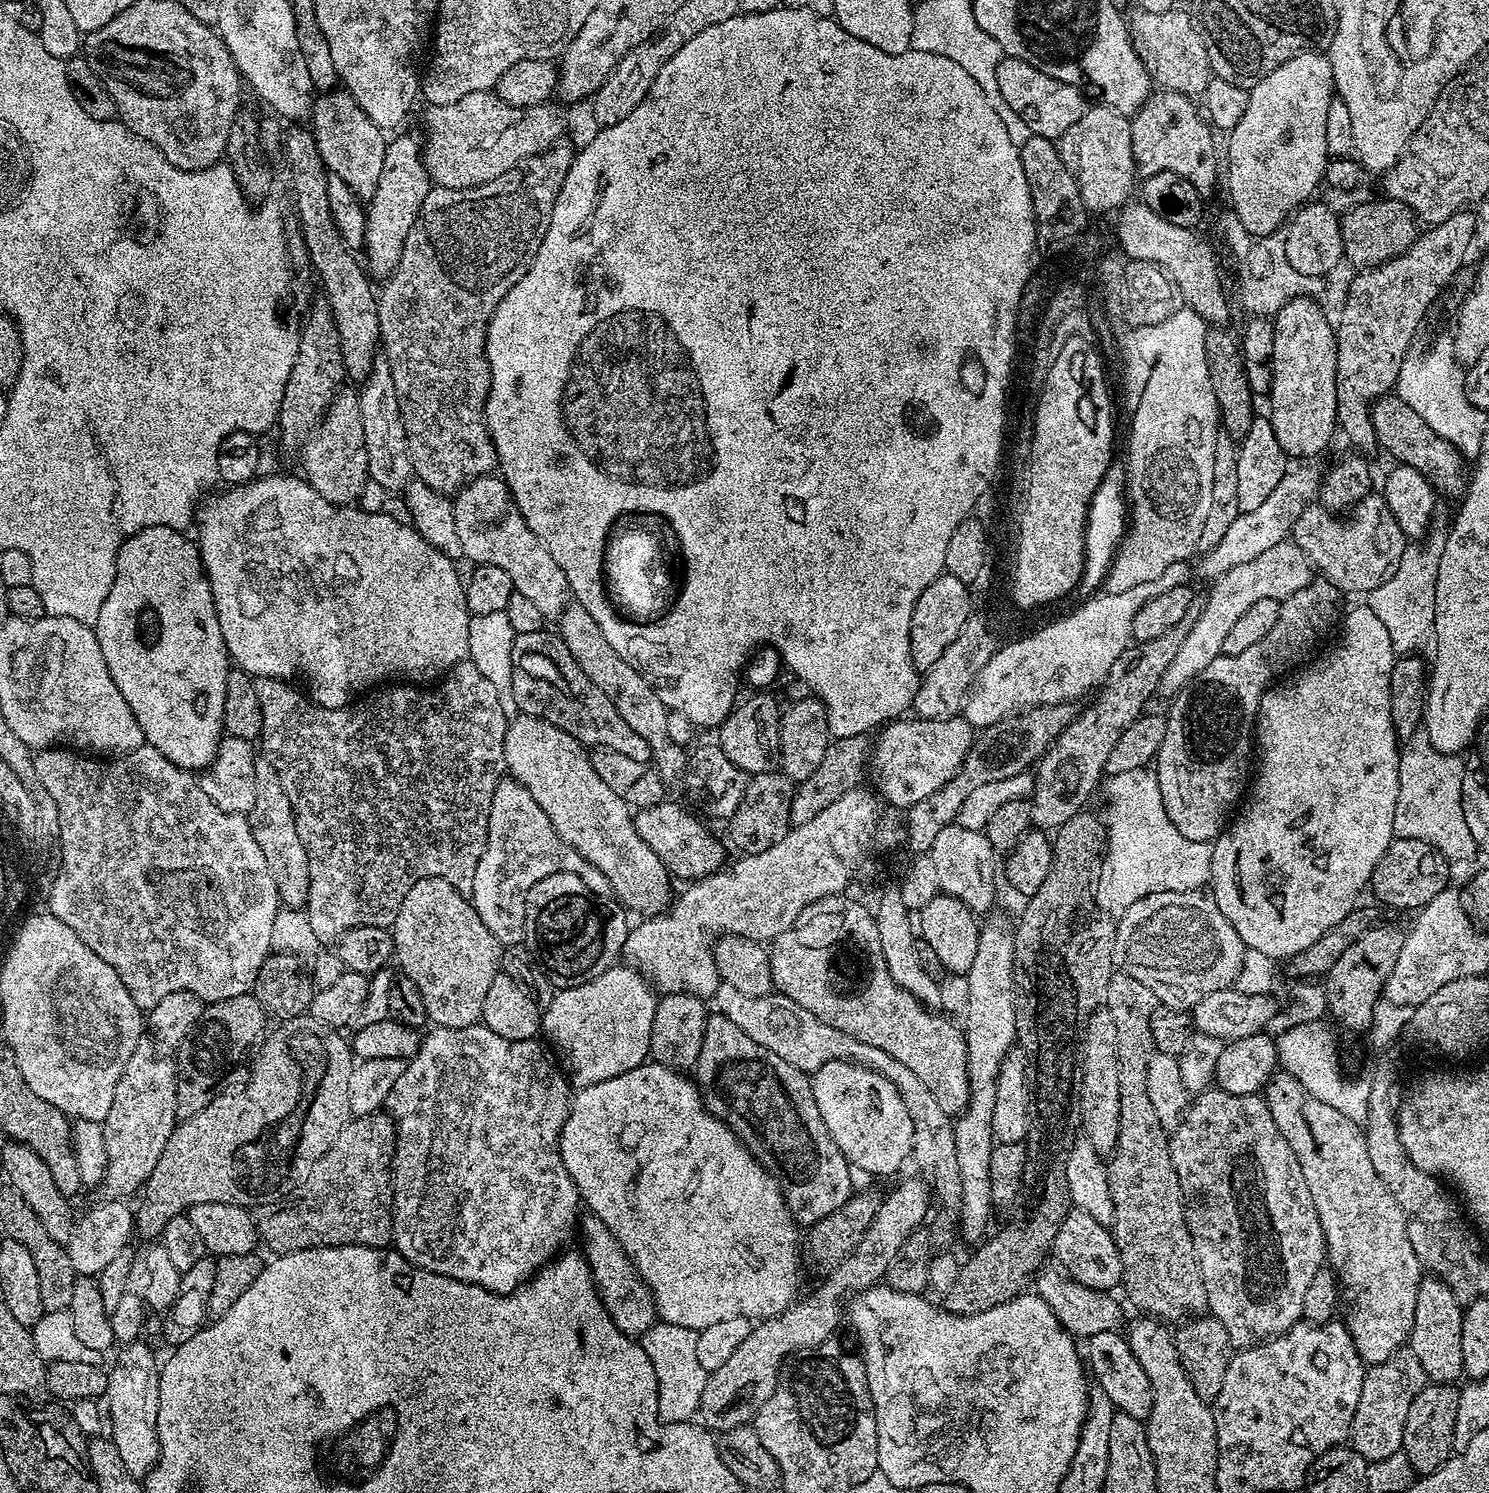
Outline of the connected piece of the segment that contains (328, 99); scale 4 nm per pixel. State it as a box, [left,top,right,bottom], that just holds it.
[310,88,387,202]

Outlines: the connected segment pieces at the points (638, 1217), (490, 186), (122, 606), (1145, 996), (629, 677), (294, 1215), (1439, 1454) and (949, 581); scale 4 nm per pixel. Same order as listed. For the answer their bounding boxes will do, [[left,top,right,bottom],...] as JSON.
[[560,1062,801,1330],[379,142,574,494],[94,526,230,770],[1106,971,1208,1322],[558,602,689,782],[255,1114,396,1254],[1402,1382,1460,1476],[910,574,973,674]]

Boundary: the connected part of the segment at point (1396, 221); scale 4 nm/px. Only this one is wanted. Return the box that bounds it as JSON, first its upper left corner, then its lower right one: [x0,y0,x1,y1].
[1340,198,1418,270]

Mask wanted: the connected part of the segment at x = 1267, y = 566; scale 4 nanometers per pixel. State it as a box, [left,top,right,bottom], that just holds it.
[1162,542,1313,690]

